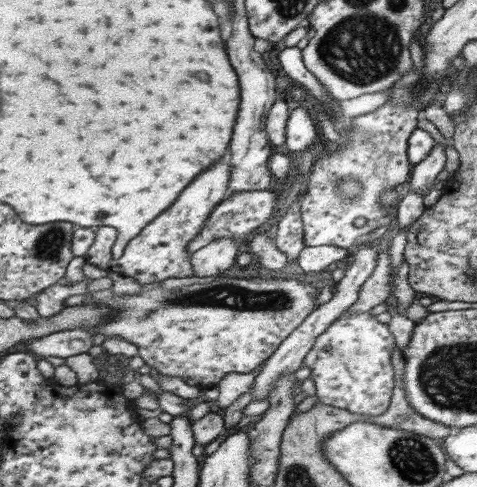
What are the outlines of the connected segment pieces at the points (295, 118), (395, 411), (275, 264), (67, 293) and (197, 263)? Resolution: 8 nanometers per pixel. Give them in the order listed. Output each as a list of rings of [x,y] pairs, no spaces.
[[[302,106],[290,112],[286,140],[286,148],[289,151],[303,151],[315,142],[320,141],[321,135],[317,130],[317,124],[311,119],[307,109]]]
[[[396,345],[389,352],[389,363],[393,366],[391,368],[393,370],[391,399],[387,411],[370,419],[371,423],[377,423],[382,427],[406,430],[427,438],[445,438],[453,431],[451,428],[423,418],[409,407],[402,383],[404,360]]]
[[[258,232],[251,236],[248,249],[259,260],[259,265],[271,271],[285,270],[289,264],[289,257],[282,251],[267,232]]]
[[[84,278],[81,282],[75,284],[55,284],[43,290],[34,299],[37,302],[35,308],[41,317],[51,318],[61,313],[65,307],[65,300],[71,296],[82,295],[88,293],[87,284],[91,280]]]
[[[237,237],[218,238],[201,250],[192,254],[192,266],[195,277],[217,278],[225,270],[238,264],[239,244]]]

